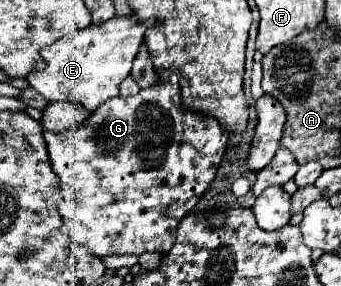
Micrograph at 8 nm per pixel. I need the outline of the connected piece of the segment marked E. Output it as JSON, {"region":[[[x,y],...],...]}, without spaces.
{"region":[[[113,16],[103,24],[89,26],[75,34],[67,34],[59,38],[53,46],[41,50],[47,68],[43,72],[29,74],[29,86],[43,94],[49,102],[73,100],[93,112],[109,98],[119,96],[119,84],[131,74],[131,64],[139,52],[145,30],[155,24],[157,20],[153,18],[139,22],[129,16]]]}

